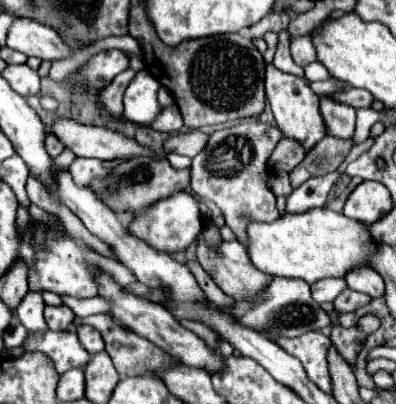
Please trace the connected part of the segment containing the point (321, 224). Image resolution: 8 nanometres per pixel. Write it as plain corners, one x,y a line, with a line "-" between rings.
329,207
309,209
305,213
283,213
273,223
249,223
247,235
247,253
253,267
273,277
297,277
307,283
325,277
343,277
355,265
365,265
367,255
377,251
365,225

